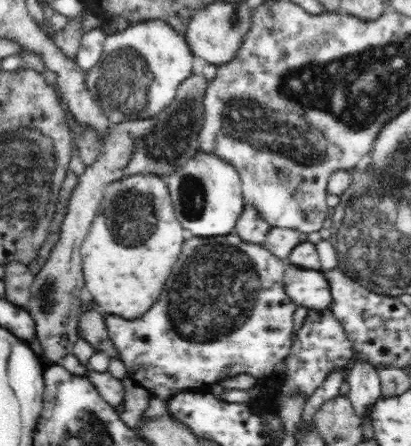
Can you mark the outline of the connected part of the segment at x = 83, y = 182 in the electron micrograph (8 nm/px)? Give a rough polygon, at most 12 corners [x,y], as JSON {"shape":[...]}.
{"shape":[[197,71],[157,116],[108,125],[23,307],[44,364],[73,353],[80,247],[109,183],[167,177],[199,150]]}

